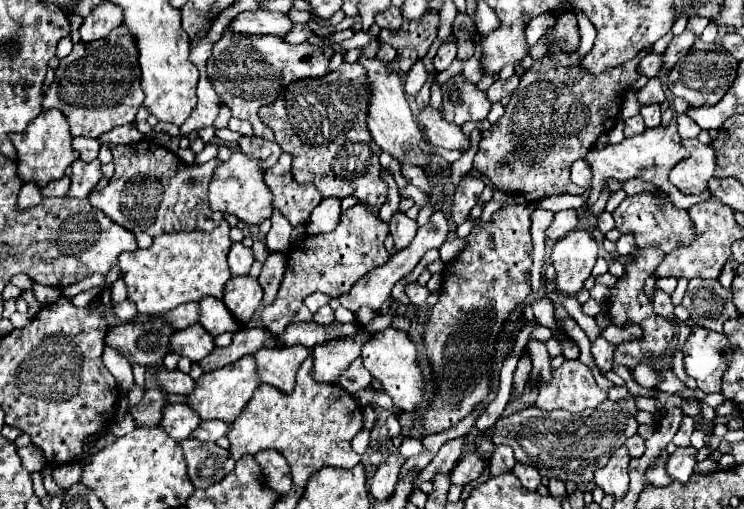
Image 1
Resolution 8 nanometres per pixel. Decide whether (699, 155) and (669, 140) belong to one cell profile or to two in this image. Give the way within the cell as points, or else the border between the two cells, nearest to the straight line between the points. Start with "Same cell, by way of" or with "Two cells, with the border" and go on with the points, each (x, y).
Two cells, with the border (683, 139), (682, 144), (687, 148), (690, 156), (670, 170), (669, 183), (672, 183), (680, 192), (686, 195), (701, 195), (707, 189)

